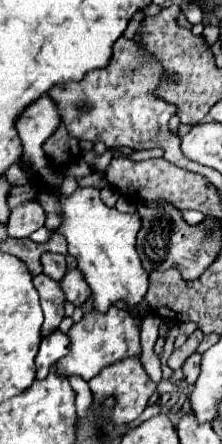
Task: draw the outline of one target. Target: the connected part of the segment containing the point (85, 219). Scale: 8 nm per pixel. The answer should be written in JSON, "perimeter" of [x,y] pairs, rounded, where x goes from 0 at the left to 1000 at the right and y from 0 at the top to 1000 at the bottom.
{"perimeter":[[[351,421],[315,444],[261,439],[279,462],[279,507],[252,525],[306,543],[306,574],[342,583],[342,606],[378,619],[378,633],[414,651],[414,691],[468,705],[523,678],[559,678],[604,714],[622,709],[622,682],[667,655],[667,615],[640,606],[613,570],[613,529],[640,511],[622,480],[541,480],[459,457],[450,430],[414,421]]]}

